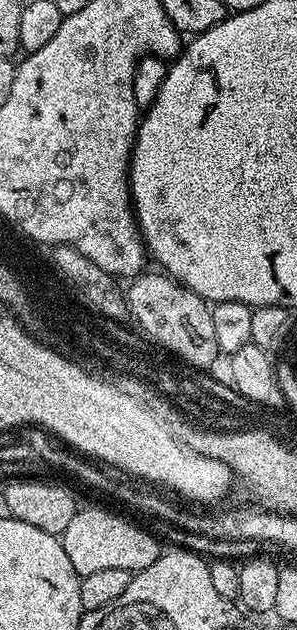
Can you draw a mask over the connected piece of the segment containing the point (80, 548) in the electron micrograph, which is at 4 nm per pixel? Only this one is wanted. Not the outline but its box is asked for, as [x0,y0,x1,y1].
[61,508,161,577]

